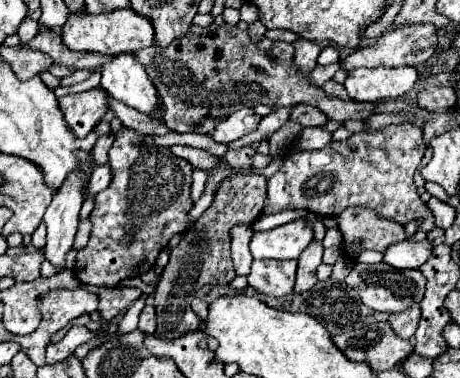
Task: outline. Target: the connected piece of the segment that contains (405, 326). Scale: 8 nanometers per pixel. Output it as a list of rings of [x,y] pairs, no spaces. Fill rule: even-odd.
[[[412,303],[412,307],[408,307],[406,311],[392,313],[388,317],[388,321],[390,321],[390,325],[392,325],[396,335],[400,335],[402,339],[412,339],[416,327],[418,327],[418,321],[420,321],[420,307],[418,307],[418,303]]]

